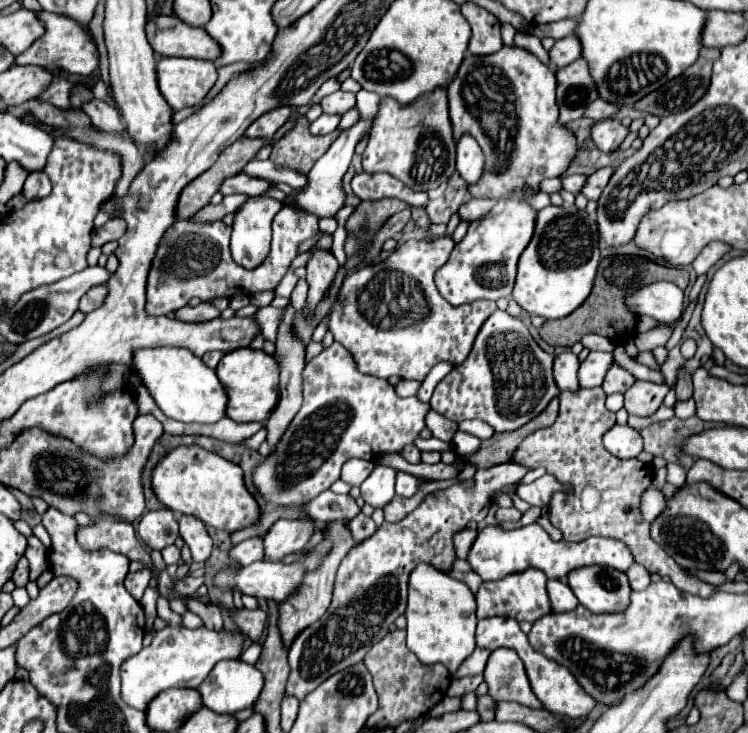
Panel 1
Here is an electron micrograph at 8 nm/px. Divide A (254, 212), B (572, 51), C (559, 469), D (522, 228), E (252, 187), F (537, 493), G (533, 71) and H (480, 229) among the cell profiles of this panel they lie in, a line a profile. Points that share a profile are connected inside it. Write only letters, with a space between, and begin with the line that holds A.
A
B
C
D H
E
F
G

